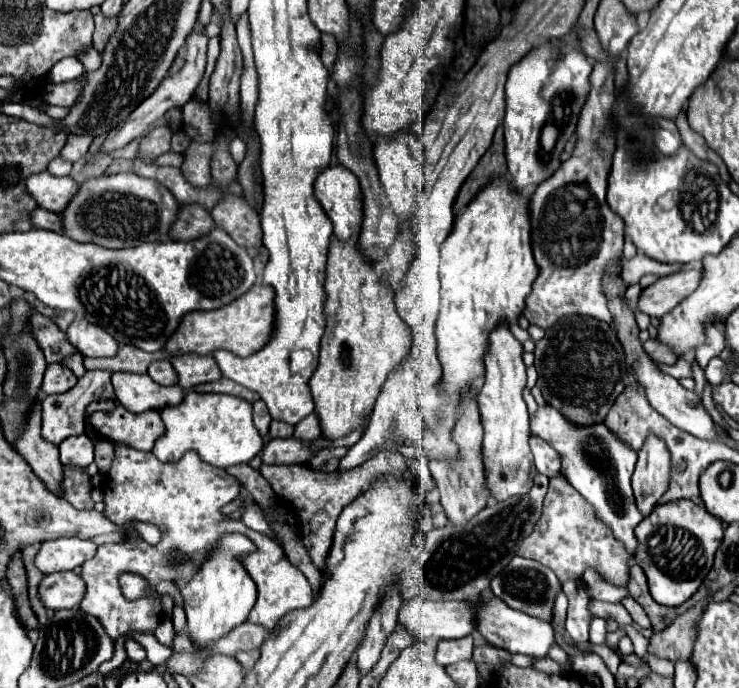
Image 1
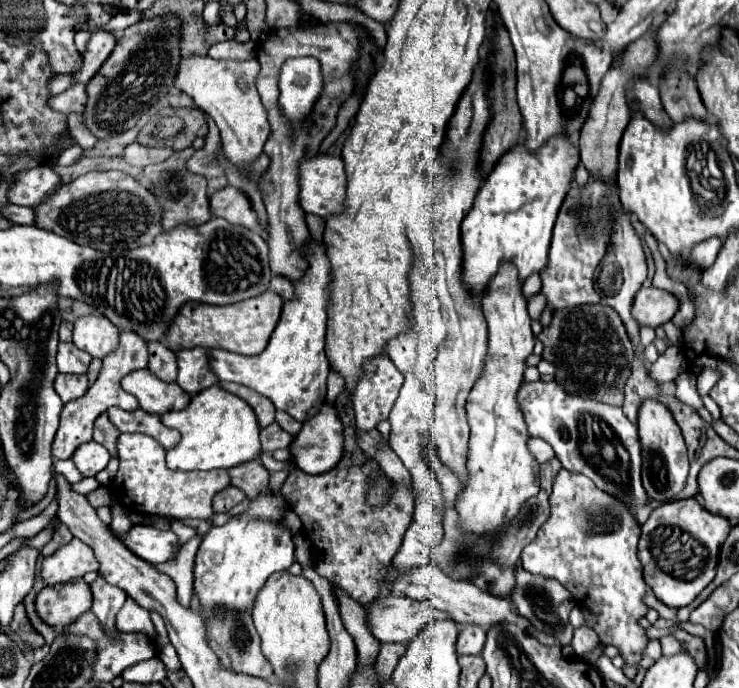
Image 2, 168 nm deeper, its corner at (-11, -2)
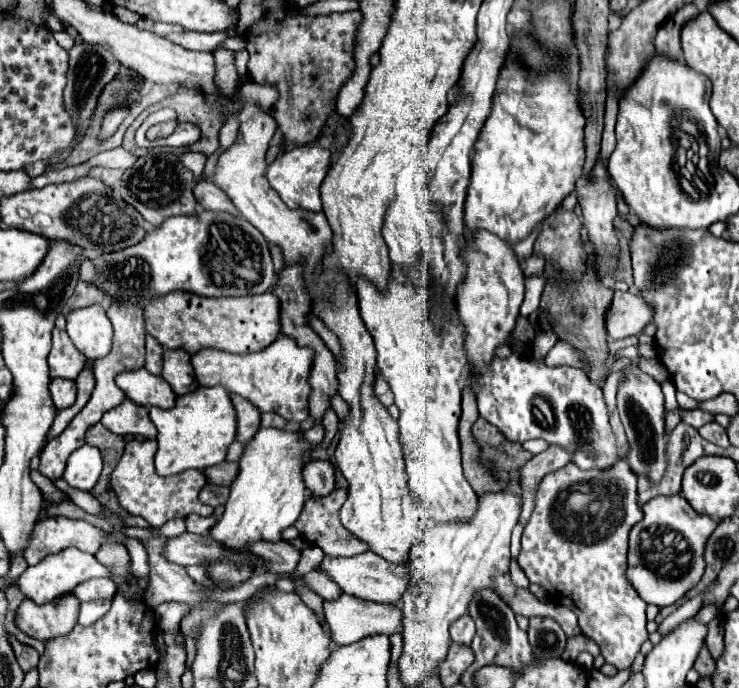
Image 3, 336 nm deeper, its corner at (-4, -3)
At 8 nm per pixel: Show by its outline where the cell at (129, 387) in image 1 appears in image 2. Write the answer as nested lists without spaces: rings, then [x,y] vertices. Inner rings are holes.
[[[148,369],[128,373],[122,379],[122,389],[138,399],[140,409],[154,415],[184,409],[190,401],[190,395],[182,391],[178,383],[164,383]]]

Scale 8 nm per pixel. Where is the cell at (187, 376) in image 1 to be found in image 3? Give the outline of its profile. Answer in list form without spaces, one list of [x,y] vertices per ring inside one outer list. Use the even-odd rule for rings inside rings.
[[[165,350],[163,352],[163,372],[161,376],[167,380],[167,384],[173,388],[177,396],[187,394],[197,388],[191,356],[185,350]]]

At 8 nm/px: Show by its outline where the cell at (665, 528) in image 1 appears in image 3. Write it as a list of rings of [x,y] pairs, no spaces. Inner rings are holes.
[[[655,496],[643,504],[643,520],[629,534],[629,568],[627,580],[637,594],[659,608],[675,604],[703,576],[703,550],[717,522],[697,514],[683,496]]]

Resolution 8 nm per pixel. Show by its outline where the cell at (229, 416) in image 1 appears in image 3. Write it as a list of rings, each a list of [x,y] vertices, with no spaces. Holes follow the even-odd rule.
[[[223,386],[197,388],[185,396],[177,396],[175,406],[161,410],[151,406],[149,418],[157,426],[157,444],[155,470],[159,476],[173,476],[189,468],[205,470],[225,460],[229,444],[235,440],[237,420],[235,410],[229,400],[229,392]]]

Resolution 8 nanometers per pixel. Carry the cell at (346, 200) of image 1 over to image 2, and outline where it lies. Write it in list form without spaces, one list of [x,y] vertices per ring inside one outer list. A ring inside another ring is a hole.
[[[320,155],[300,163],[300,205],[322,219],[346,209],[346,171],[340,157]]]

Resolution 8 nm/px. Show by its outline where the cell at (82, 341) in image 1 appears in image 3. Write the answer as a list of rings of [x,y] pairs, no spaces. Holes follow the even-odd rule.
[[[99,304],[71,310],[67,314],[67,334],[75,348],[89,360],[97,360],[111,352],[113,326]]]

